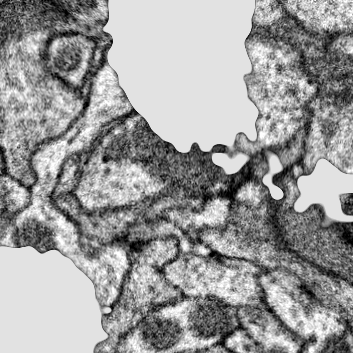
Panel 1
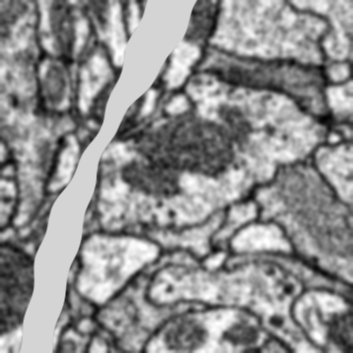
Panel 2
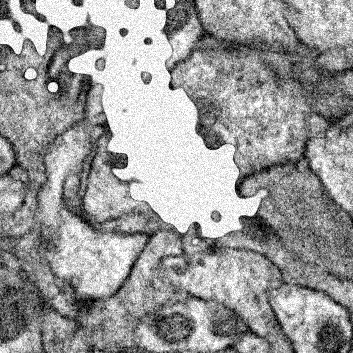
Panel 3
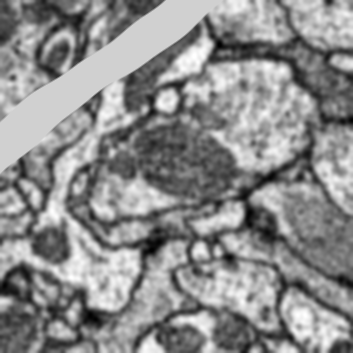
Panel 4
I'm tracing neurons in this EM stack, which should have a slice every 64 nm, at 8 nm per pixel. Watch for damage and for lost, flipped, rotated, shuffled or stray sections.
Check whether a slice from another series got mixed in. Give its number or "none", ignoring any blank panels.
none

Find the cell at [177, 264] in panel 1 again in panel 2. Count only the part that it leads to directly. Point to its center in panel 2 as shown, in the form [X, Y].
[261, 287]

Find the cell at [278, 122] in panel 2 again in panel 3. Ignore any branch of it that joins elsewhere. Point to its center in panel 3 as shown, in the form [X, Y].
[231, 115]

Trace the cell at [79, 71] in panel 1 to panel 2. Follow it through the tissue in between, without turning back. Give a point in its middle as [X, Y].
[53, 78]

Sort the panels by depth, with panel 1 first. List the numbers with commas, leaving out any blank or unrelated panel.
1, 4, 3, 2

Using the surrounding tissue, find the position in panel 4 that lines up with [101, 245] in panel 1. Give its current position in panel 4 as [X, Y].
[112, 251]

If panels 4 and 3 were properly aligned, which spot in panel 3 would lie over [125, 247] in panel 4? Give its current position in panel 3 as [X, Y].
[118, 239]

